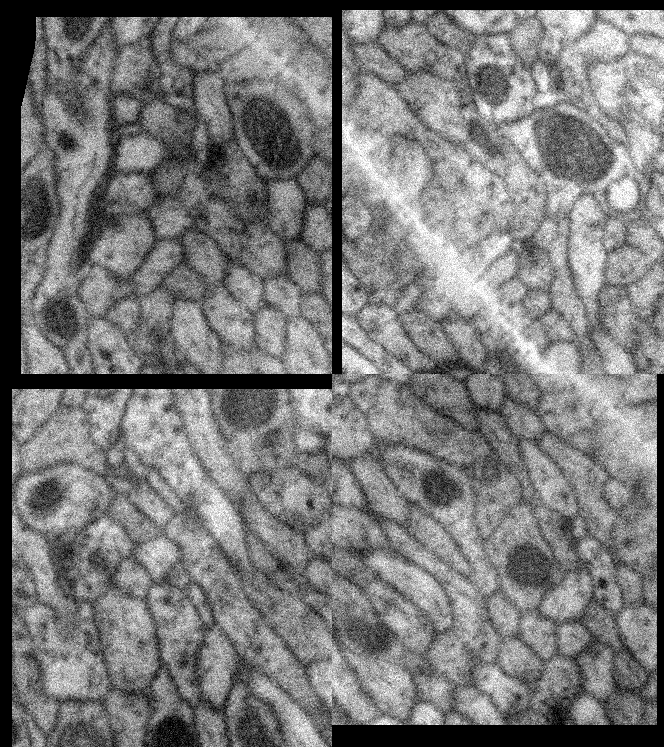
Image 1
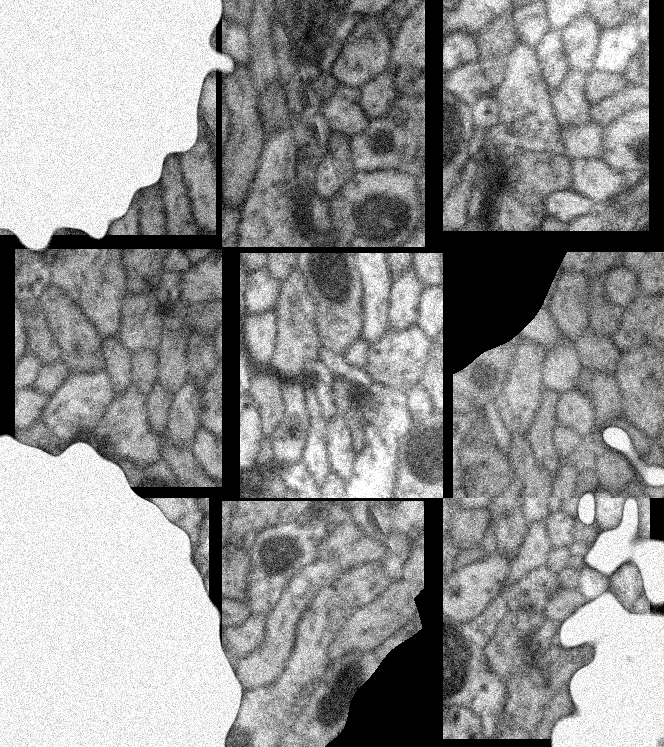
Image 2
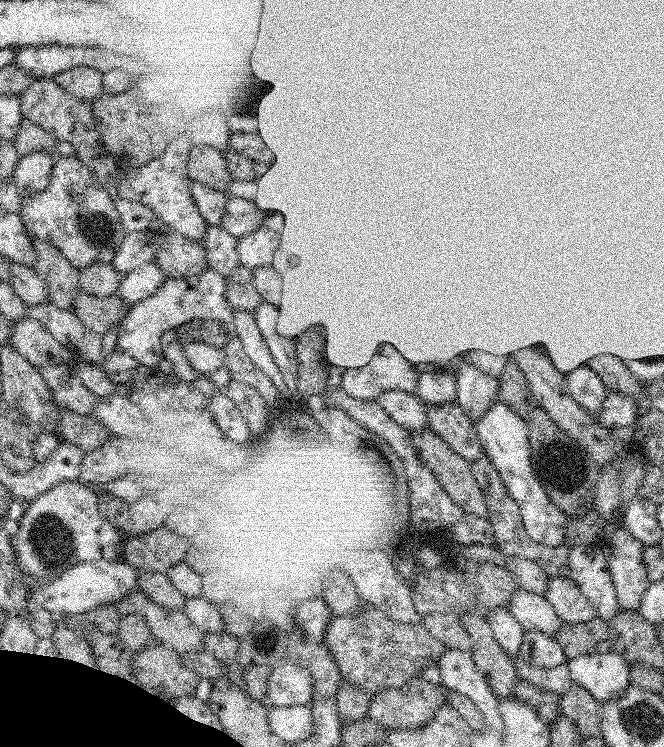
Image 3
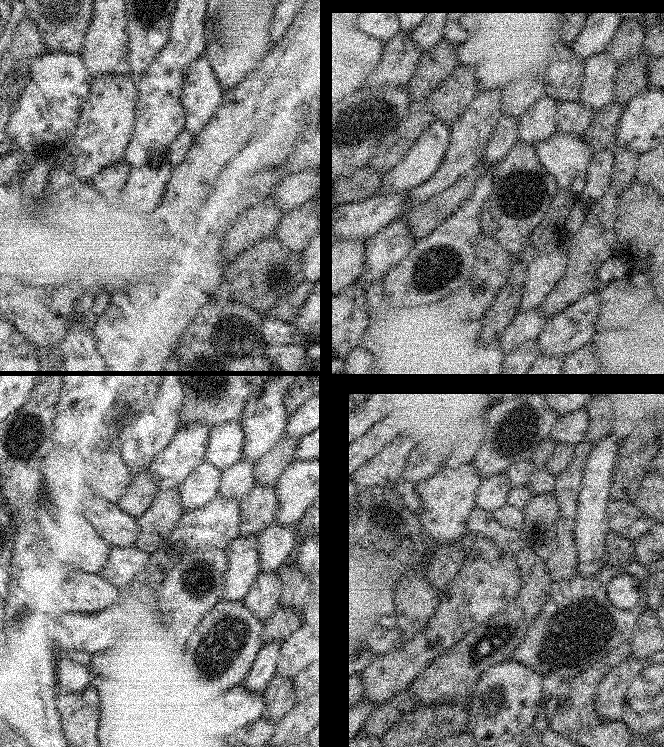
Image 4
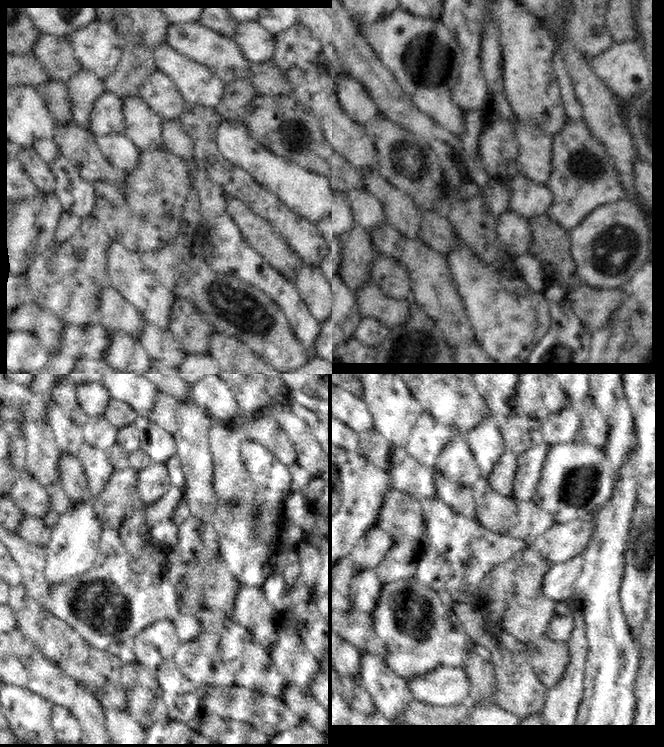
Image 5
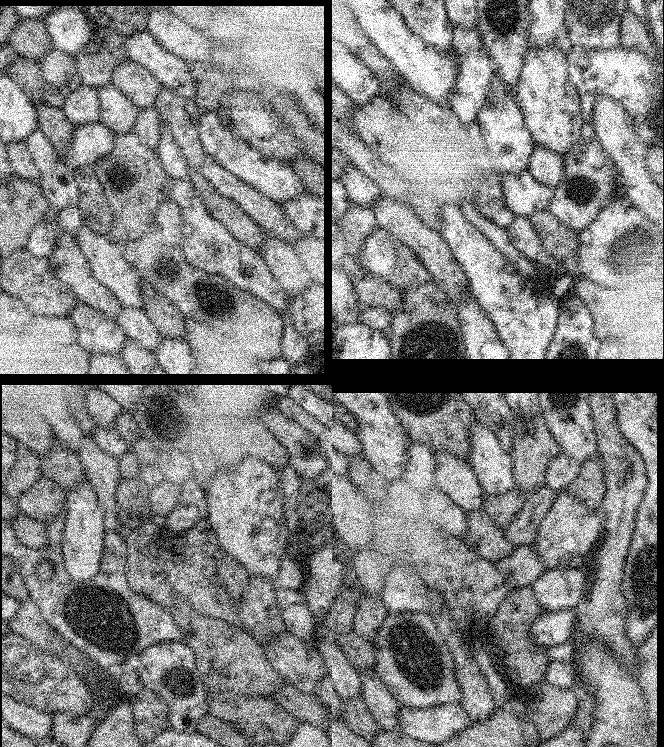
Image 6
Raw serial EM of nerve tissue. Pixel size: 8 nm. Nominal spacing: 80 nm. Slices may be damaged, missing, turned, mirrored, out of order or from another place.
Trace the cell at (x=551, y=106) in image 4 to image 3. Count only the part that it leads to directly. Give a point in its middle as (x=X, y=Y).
(x=533, y=612)

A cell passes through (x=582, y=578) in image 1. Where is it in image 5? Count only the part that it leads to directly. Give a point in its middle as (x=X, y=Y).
(x=117, y=150)

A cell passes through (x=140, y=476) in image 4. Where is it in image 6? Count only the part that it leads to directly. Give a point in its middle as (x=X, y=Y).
(x=503, y=509)

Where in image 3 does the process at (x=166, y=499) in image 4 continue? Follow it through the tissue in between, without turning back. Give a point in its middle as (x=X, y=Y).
(x=207, y=165)

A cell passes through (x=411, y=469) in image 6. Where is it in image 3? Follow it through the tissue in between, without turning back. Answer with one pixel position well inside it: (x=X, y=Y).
(x=269, y=244)

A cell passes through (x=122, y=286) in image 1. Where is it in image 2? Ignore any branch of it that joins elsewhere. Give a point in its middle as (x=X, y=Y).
(x=245, y=639)

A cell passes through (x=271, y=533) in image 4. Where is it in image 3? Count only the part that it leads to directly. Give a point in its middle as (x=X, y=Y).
(x=144, y=280)

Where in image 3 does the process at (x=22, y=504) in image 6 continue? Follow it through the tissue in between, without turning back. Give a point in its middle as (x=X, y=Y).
(x=136, y=635)

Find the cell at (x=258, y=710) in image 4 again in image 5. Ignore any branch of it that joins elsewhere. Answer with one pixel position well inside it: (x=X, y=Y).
(x=446, y=685)

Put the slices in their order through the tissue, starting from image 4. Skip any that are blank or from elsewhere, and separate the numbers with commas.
4, 1, 6, 2, 5, 3

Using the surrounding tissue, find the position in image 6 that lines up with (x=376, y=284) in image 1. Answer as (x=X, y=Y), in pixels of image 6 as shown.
(x=307, y=491)

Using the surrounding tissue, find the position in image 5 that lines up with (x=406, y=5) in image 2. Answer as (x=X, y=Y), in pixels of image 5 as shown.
(x=497, y=76)

